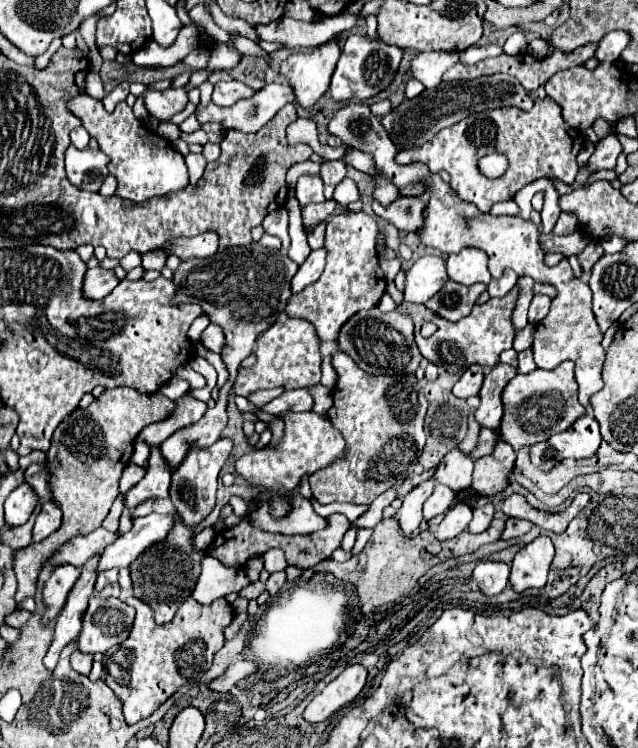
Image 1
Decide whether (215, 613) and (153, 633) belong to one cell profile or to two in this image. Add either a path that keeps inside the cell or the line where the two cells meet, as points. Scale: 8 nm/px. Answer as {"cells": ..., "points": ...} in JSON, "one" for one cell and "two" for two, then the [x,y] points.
{"cells":"one","points":[[186,626]]}

